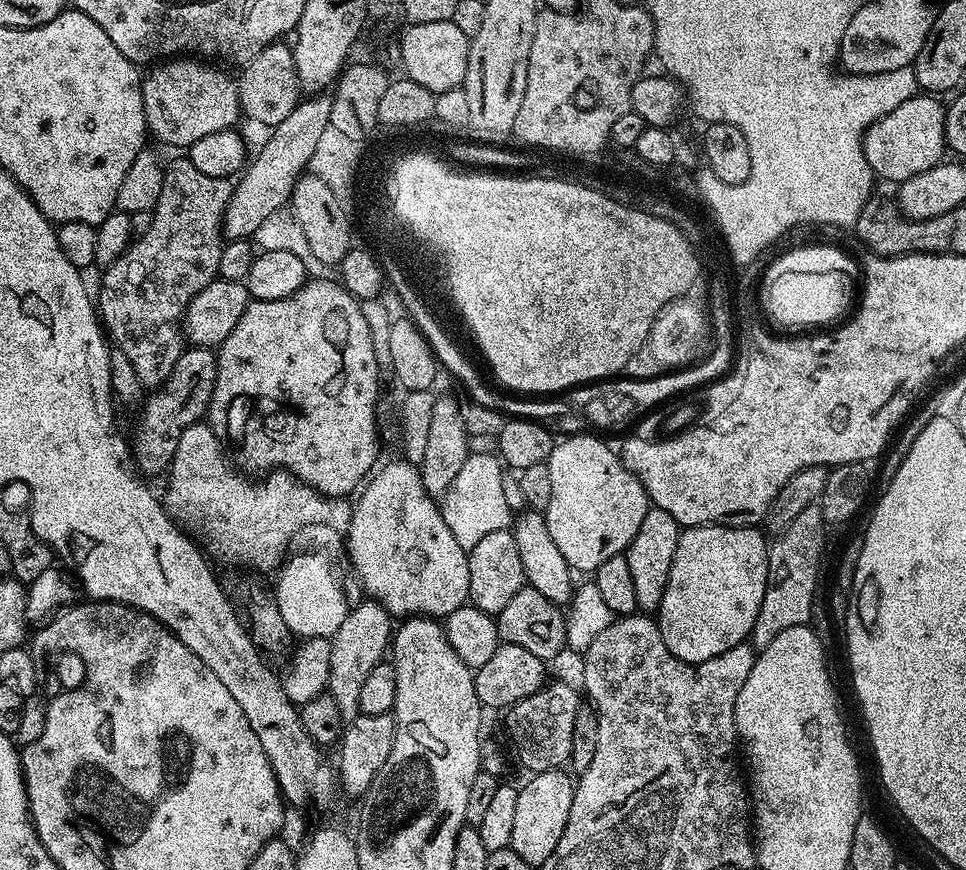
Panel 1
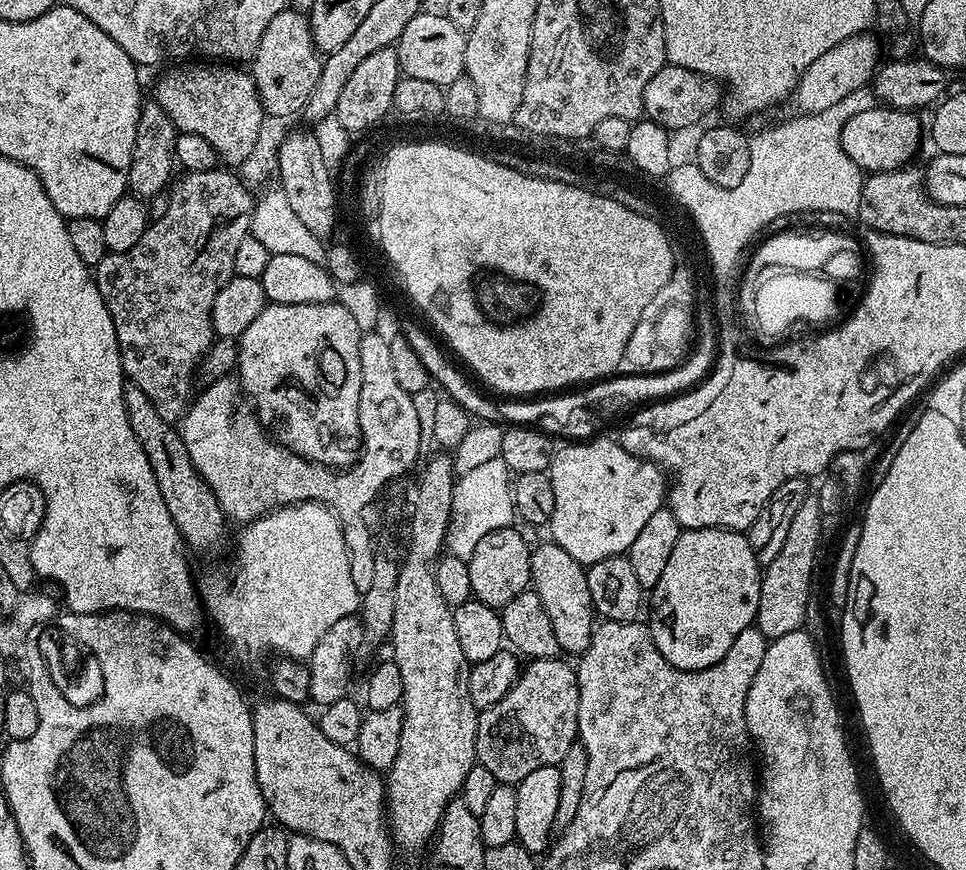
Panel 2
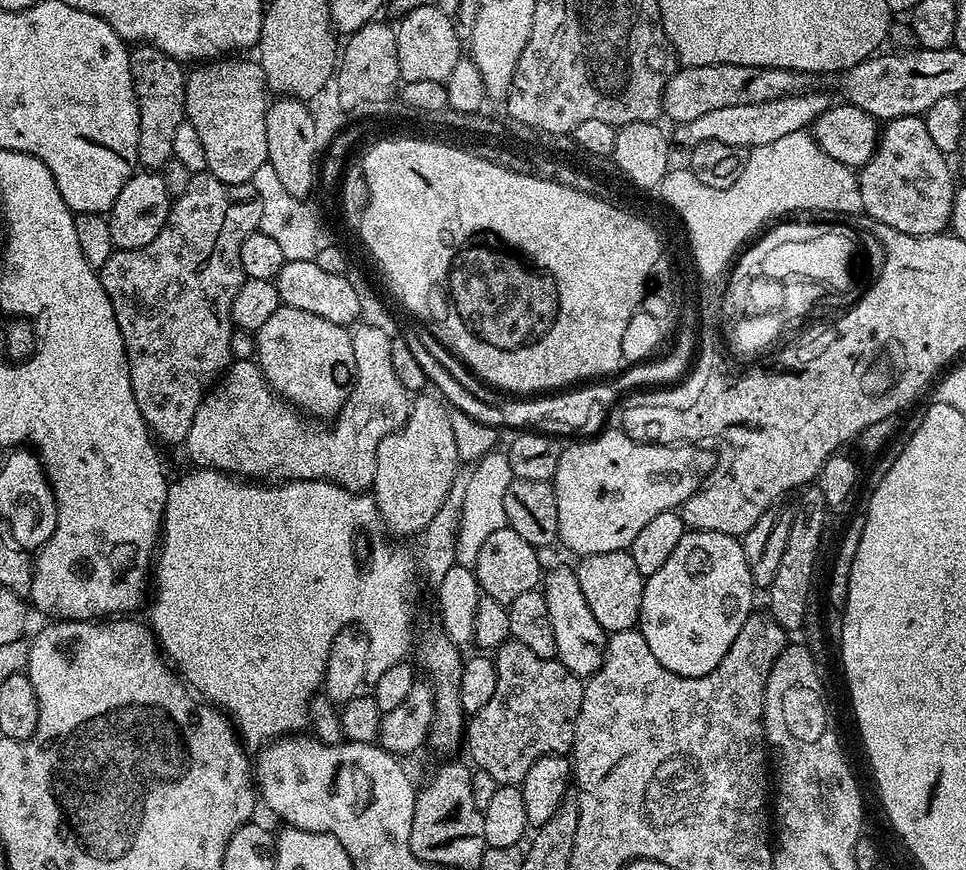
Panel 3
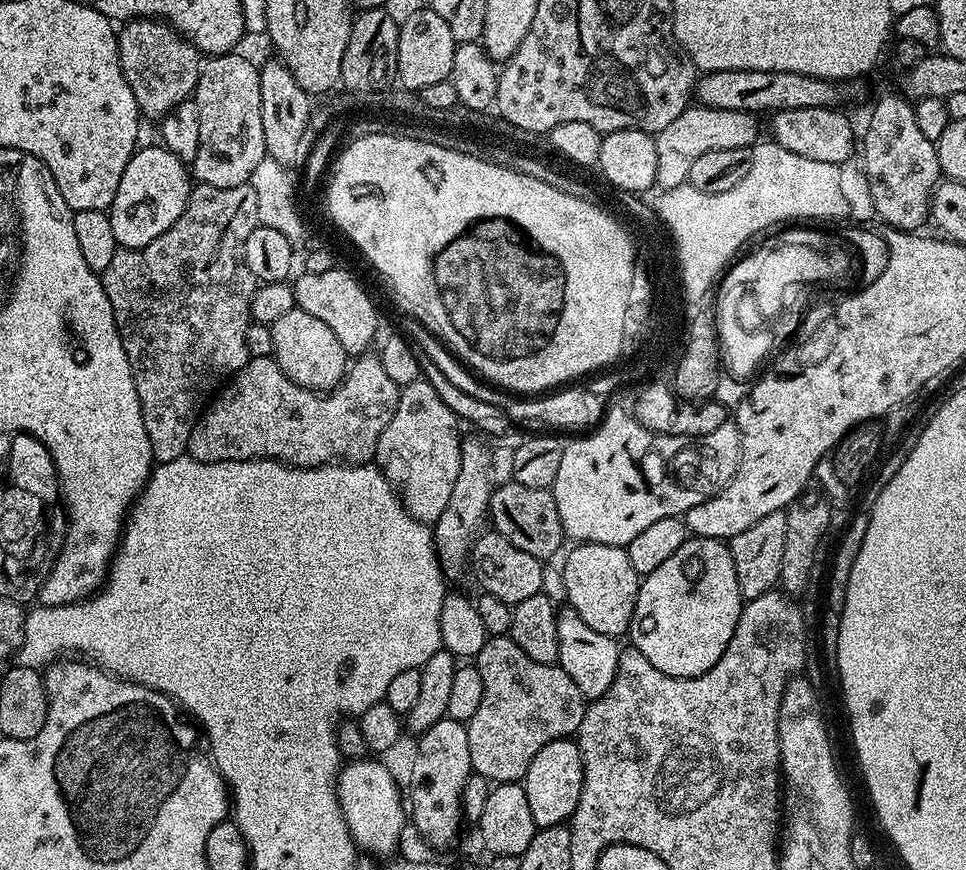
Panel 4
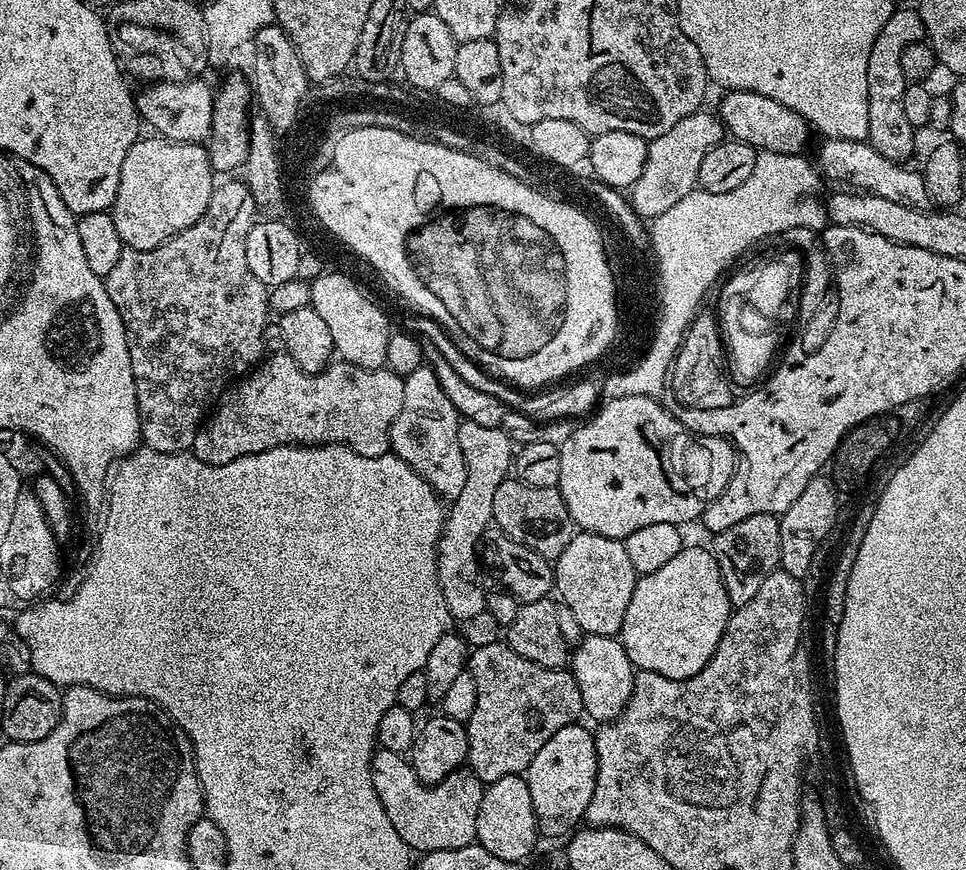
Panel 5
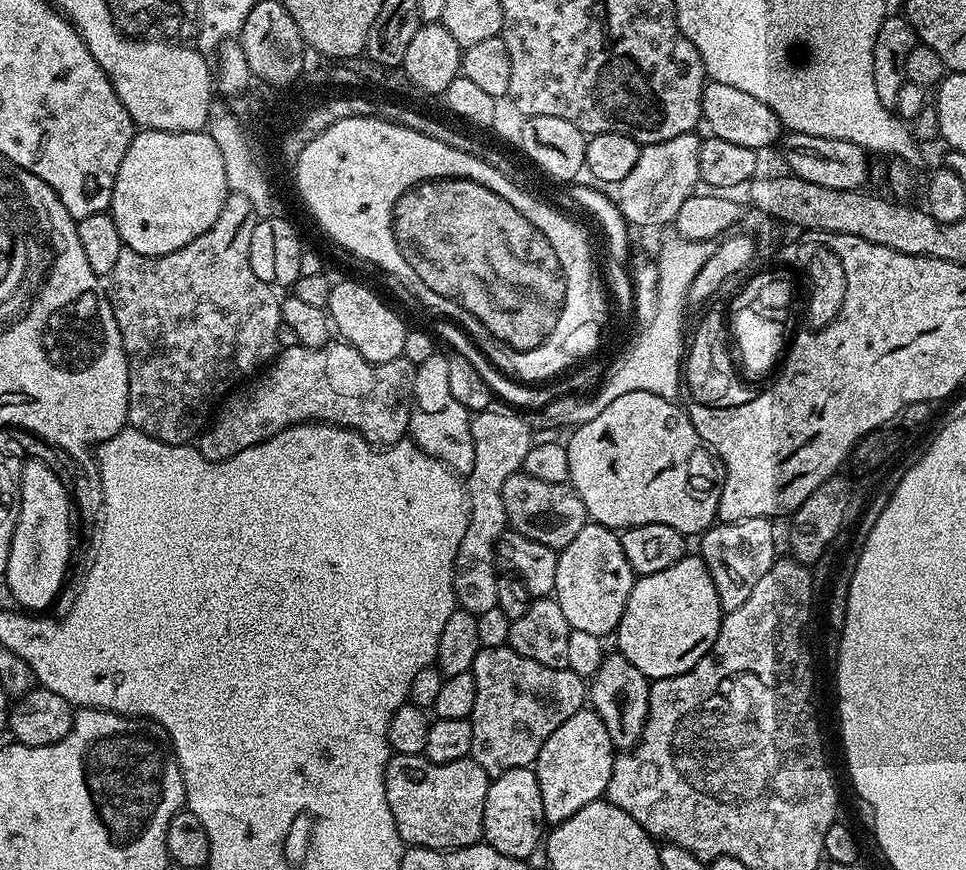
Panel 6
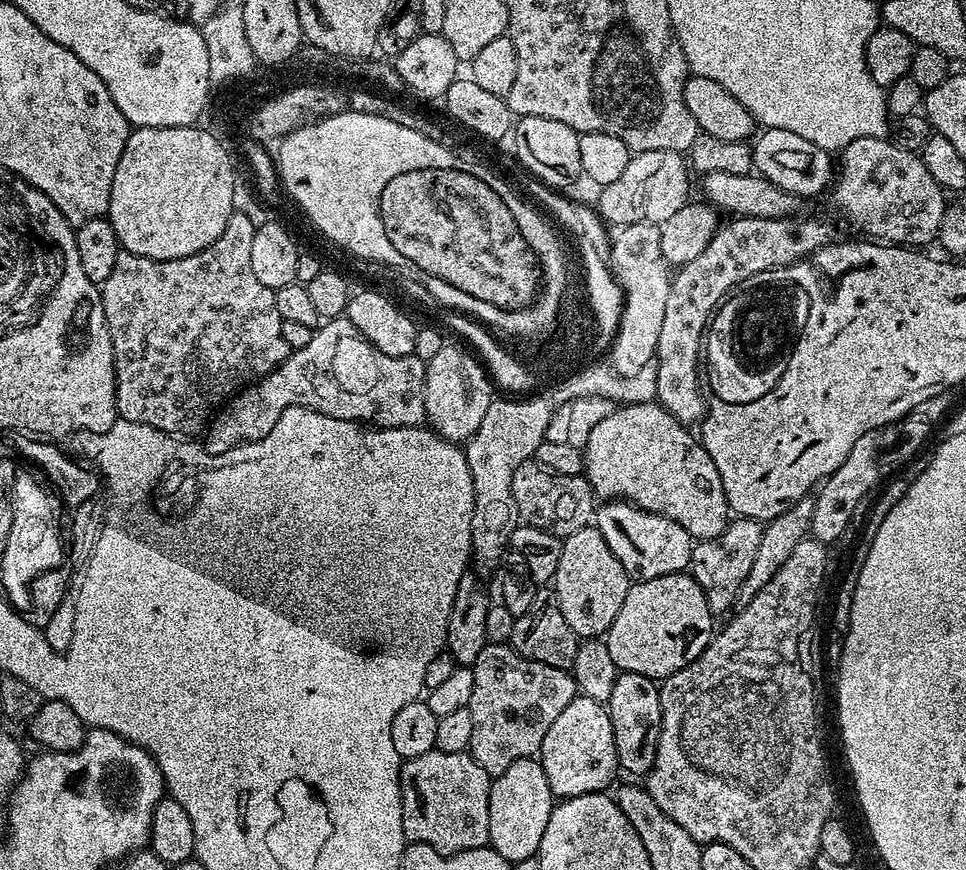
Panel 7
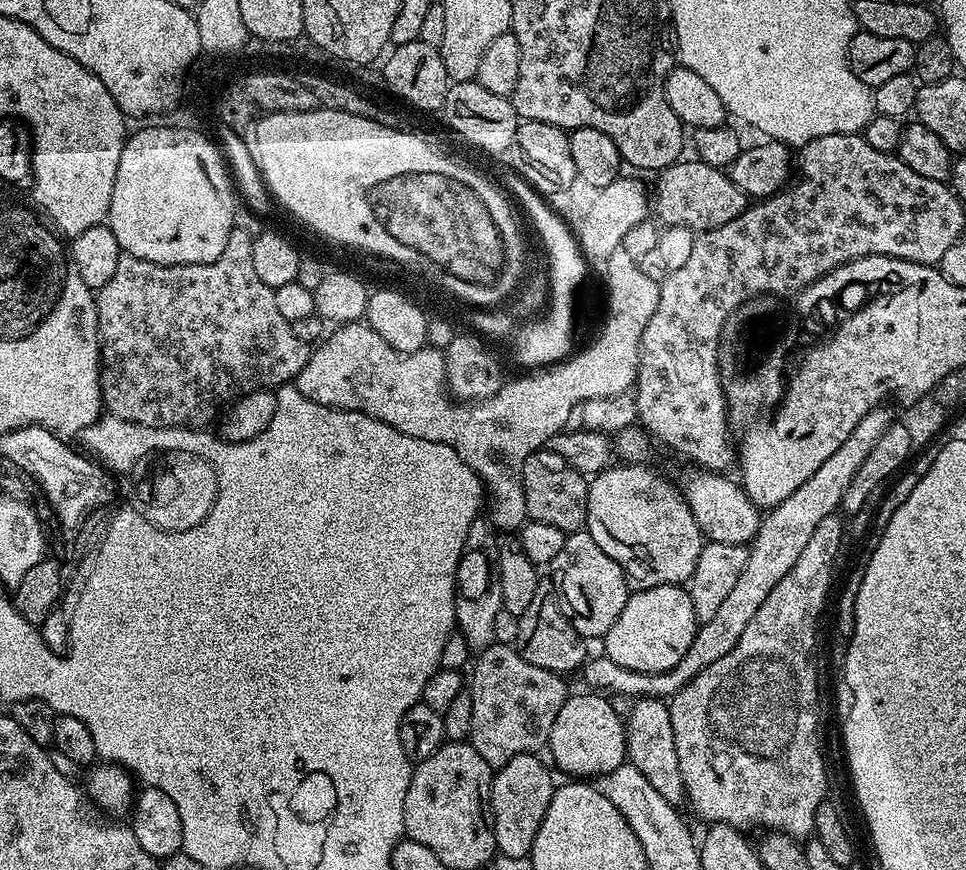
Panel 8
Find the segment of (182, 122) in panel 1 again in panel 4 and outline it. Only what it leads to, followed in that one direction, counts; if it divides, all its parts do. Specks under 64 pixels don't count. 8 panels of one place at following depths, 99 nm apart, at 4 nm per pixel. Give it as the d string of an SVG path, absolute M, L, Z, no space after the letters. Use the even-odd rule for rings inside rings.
M224 53L207 59L192 95L201 119L198 154L192 161L192 176L197 183L219 189L249 183L258 164L267 157L262 129L259 65L238 53Z

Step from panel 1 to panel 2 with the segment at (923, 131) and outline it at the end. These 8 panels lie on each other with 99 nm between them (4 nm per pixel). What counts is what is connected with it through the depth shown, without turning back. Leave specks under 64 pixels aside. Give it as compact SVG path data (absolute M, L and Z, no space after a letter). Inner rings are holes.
M874 106L870 110L862 110L858 114L854 114L854 118L850 118L844 126L842 126L842 134L840 141L842 142L842 150L846 150L846 154L856 165L865 173L885 172L886 170L894 170L895 168L903 168L911 165L912 160L916 156L916 151L920 148L920 120L915 111L906 108L889 108L887 106Z

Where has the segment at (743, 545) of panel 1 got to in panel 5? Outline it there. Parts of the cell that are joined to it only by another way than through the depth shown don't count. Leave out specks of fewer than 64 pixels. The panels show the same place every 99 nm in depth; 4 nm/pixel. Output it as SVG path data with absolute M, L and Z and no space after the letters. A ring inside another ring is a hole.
M707 547L681 548L666 566L637 579L618 639L633 668L662 674L671 680L688 680L701 672L716 653L734 609L722 582L722 570Z

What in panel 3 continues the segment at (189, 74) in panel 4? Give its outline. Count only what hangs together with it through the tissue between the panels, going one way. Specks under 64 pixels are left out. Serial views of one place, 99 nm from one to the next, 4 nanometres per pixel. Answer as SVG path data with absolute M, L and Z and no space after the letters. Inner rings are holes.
M142 44L131 49L130 74L138 106L138 164L144 170L160 170L167 160L173 159L174 130L186 120L186 68L181 61L168 56L154 45Z

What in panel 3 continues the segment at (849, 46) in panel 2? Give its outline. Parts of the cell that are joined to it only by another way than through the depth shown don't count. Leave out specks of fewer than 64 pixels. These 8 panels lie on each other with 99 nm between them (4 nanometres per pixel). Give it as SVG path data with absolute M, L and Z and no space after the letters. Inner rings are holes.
M809 90L800 96L770 98L770 102L754 102L750 106L726 106L722 110L701 114L699 118L694 118L694 122L681 124L675 131L685 146L713 140L726 142L726 146L751 150L758 146L770 146L770 142L778 142L778 138L805 131L829 107L830 100L820 90Z

